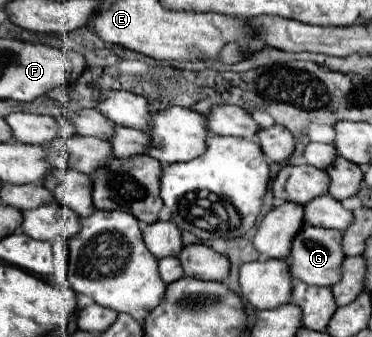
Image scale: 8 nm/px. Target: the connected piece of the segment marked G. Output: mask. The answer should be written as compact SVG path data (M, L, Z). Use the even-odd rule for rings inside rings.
M306 225L294 239L292 245L292 255L290 255L290 273L294 279L300 279L308 285L328 285L338 283L340 275L340 265L344 259L342 251L342 233L336 229L324 229L324 227L314 227Z

